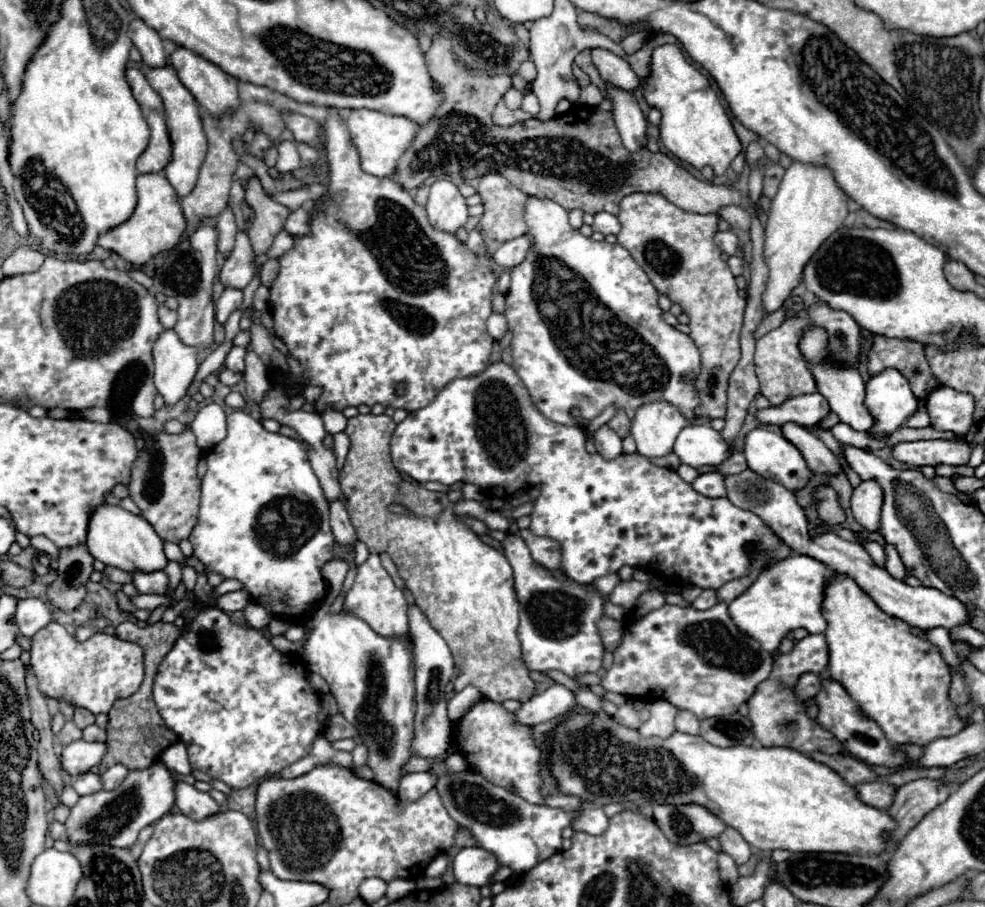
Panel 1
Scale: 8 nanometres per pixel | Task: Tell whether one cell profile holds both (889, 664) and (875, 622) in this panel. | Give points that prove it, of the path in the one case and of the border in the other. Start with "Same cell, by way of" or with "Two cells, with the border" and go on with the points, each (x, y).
Same cell, by way of (869, 633)

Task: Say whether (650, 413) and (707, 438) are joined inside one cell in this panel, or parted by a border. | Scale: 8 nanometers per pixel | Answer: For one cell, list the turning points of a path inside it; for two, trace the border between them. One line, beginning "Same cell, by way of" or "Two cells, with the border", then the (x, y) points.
Two cells, with the border (673, 453), (677, 436), (683, 428), (690, 425), (693, 426), (693, 424), (701, 424), (702, 426), (710, 424)

